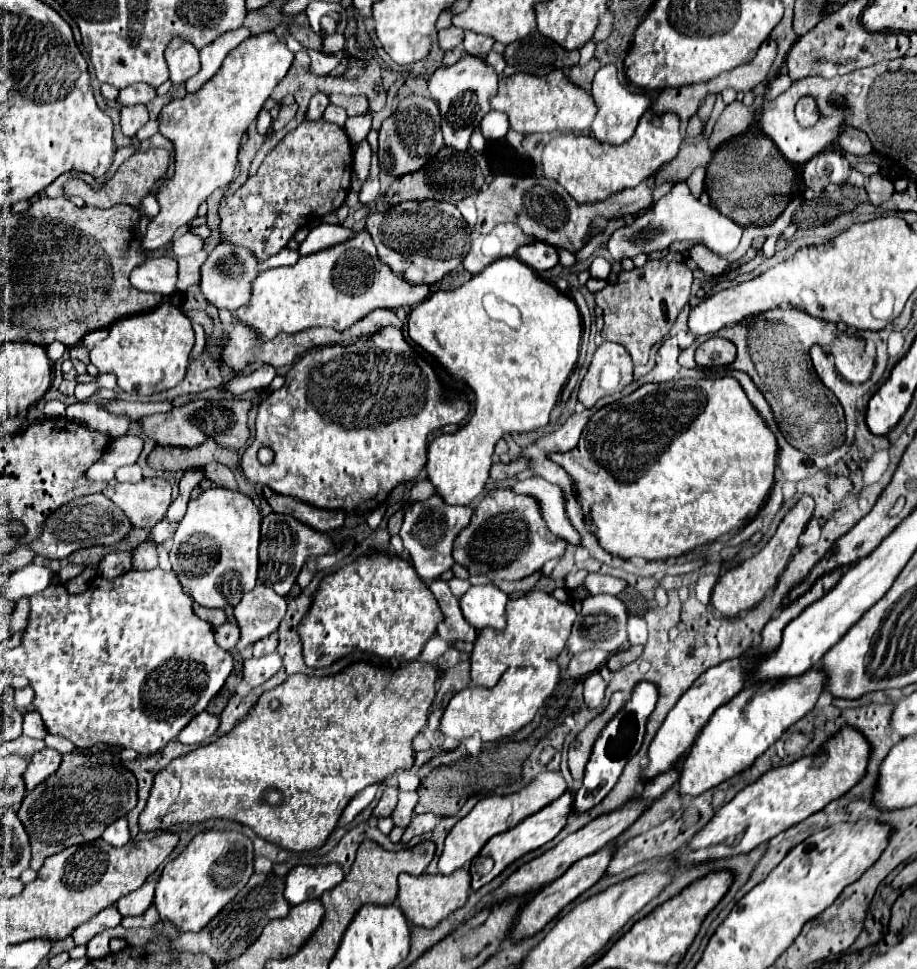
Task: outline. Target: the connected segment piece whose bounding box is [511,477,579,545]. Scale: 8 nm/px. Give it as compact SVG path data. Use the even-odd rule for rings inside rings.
M531 477L527 481L517 481L511 487L511 491L539 499L539 509L543 511L543 521L547 523L547 527L563 541L573 545L579 543L579 533L573 529L573 525L565 515L565 499L559 487L555 487L553 483L547 483L541 477Z

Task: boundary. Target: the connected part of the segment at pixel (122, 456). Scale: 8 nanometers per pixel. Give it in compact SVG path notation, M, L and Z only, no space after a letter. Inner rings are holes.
M121 435L113 441L113 445L103 453L101 461L91 465L87 471L87 477L93 481L105 481L113 483L115 481L115 471L123 465L133 465L143 449L143 439L141 437L131 437L131 435Z

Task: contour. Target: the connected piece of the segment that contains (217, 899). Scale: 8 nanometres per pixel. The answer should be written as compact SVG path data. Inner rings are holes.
M203 829L199 831L191 843L171 859L157 881L155 889L155 907L161 915L161 919L173 921L181 931L201 931L235 895L237 891L249 881L251 877L251 859L253 859L253 843L251 839L241 831L227 831L227 829Z

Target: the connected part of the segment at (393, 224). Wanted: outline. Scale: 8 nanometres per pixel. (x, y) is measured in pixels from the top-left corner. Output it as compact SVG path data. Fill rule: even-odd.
M407 201L387 213L371 213L367 217L367 231L377 245L379 259L391 265L395 273L403 273L403 277L413 285L433 285L451 273L469 253L469 247L465 245L463 221L463 215L451 203ZM397 263L403 263L403 267L397 269Z

